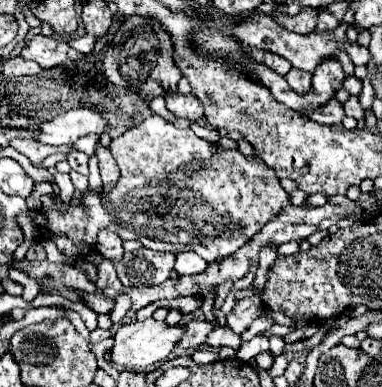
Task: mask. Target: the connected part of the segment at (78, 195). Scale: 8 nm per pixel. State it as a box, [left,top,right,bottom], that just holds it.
[70,171,88,207]

